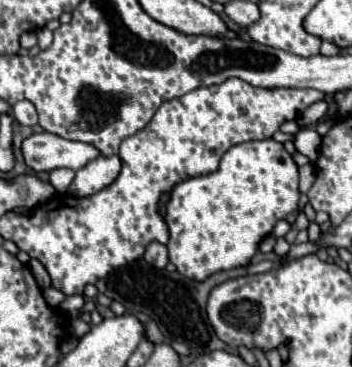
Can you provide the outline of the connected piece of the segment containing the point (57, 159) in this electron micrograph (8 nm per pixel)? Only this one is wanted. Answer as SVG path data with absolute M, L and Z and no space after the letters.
M42 132L24 140L22 156L26 166L34 172L50 172L56 168L80 170L88 162L96 160L100 150L86 142L74 142L50 132Z

